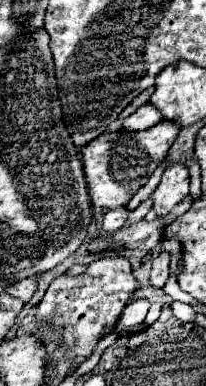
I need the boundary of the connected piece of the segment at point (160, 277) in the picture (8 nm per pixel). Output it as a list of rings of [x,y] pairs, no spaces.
[[[160,253],[154,261],[152,261],[152,271],[150,271],[150,283],[152,287],[162,287],[168,279],[168,265],[170,265],[170,255],[168,253]]]

